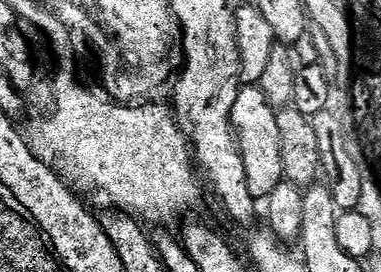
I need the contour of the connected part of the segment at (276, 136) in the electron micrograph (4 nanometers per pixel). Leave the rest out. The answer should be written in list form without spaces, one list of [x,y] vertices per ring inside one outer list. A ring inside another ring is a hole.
[[[258,84],[240,85],[231,113],[231,127],[235,129],[239,139],[239,151],[241,160],[245,162],[245,180],[249,180],[249,192],[255,199],[265,200],[271,195],[273,188],[277,188],[277,184],[281,184],[285,179],[282,170],[281,132],[277,129],[277,110]]]

